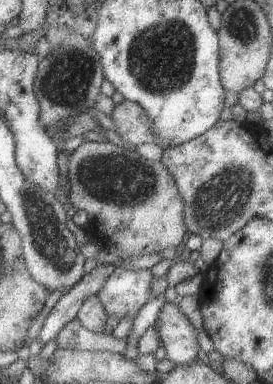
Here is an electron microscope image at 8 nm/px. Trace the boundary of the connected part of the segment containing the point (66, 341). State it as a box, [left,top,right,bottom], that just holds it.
[57,317,127,354]

